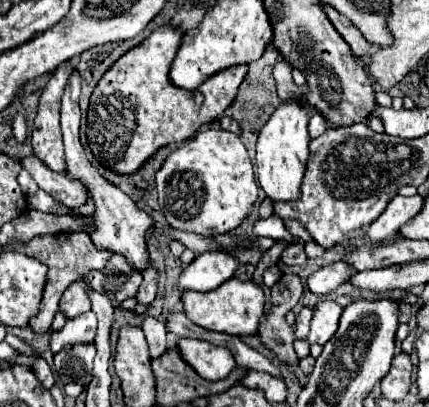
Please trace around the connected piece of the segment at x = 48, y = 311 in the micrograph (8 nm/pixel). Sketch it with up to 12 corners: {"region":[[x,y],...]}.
{"region":[[84,232],[34,236],[24,252],[48,266],[40,310],[28,326],[44,334],[62,292],[104,268]]}

